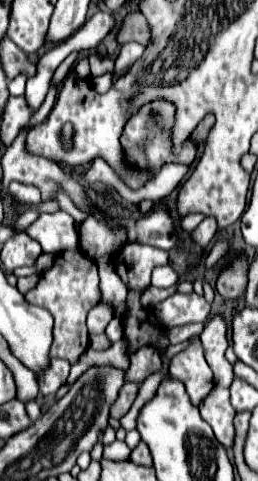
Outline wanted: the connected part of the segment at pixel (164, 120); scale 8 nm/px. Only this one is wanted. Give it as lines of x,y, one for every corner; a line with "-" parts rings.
151,101
145,103
125,125
121,135
121,145
125,153
125,163
129,167
137,167
141,171
159,173
163,165
167,163
179,163
179,165
191,165
195,159
195,143
187,139
181,149
173,147
173,121
175,121
175,105
169,101

